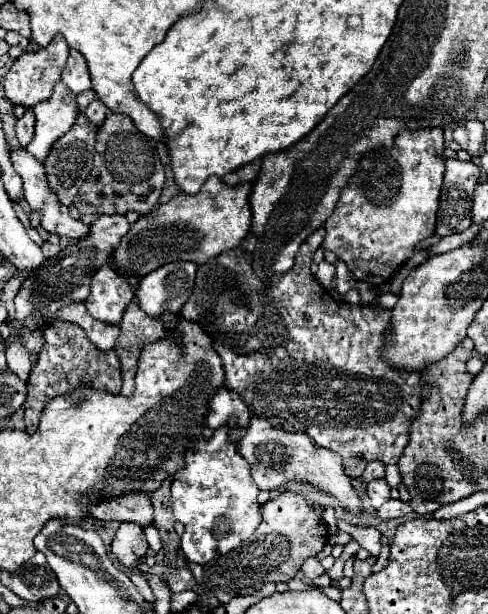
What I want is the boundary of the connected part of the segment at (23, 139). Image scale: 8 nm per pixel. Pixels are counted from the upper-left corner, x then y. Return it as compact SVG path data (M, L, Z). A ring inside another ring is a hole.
M26 110L24 116L16 122L16 132L20 138L20 146L26 148L30 144L32 134L34 134L34 112L32 110Z

